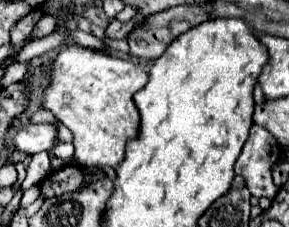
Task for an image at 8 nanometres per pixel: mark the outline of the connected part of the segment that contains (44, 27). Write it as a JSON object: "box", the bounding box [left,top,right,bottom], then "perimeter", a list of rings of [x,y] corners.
{"box":[29,16,55,40],"perimeter":[[[43,16],[43,18],[41,18],[37,24],[35,24],[33,32],[29,34],[29,40],[43,38],[43,36],[51,34],[51,32],[53,32],[53,28],[55,28],[55,18],[53,18],[53,16]]]}

